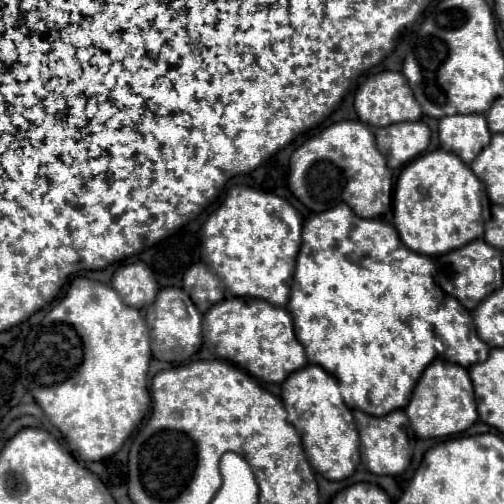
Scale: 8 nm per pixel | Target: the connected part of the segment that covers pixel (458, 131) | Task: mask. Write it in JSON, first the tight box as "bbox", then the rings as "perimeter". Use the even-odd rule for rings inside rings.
{"bbox":[439,115,491,163],"perimeter":[[[451,115],[439,121],[439,141],[445,151],[455,153],[465,163],[471,163],[485,145],[491,131],[483,115]]]}

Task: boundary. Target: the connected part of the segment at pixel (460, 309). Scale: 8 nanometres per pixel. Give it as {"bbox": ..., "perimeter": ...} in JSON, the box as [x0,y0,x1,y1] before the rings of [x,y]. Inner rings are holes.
{"bbox":[433,297,489,367],"perimeter":[[[445,297],[433,319],[433,331],[437,357],[449,363],[469,367],[489,355],[489,347],[477,337],[471,313],[455,297]]]}

